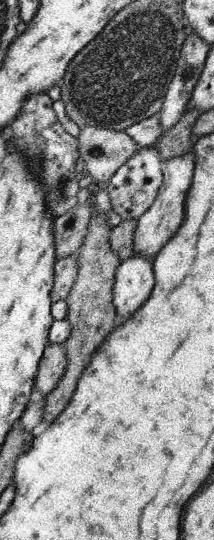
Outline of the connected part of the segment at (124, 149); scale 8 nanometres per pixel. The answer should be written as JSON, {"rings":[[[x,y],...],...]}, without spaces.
{"rings":[[[84,126],[80,128],[76,137],[78,142],[78,153],[84,162],[84,171],[91,177],[91,187],[104,186],[111,178],[111,175],[140,149],[125,131],[116,131],[100,126]]]}

